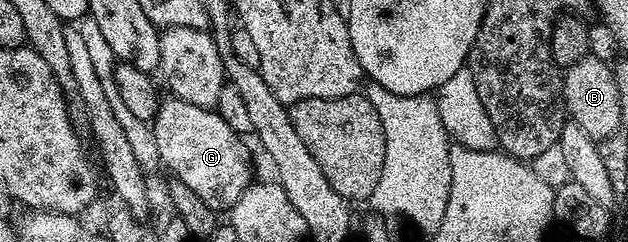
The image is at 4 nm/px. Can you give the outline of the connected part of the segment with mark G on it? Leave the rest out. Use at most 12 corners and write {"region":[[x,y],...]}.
{"region":[[167,97],[160,164],[216,213],[253,182],[248,140]]}

